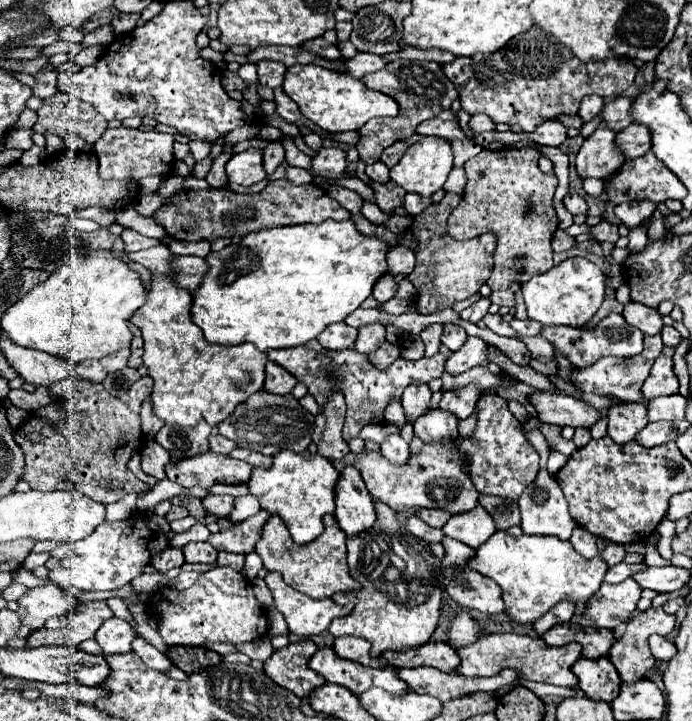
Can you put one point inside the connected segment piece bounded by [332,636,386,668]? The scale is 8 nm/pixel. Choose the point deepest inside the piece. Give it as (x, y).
(349, 647)

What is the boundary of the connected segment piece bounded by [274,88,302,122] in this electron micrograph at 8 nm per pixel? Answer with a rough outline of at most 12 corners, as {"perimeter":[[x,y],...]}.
{"perimeter":[[274,90],[276,112],[286,122],[302,118],[298,106],[284,94]]}

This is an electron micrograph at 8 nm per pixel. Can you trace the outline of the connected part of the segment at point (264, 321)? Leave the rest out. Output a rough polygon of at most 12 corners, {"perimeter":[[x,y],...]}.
{"perimeter":[[352,220],[206,258],[192,320],[262,352],[344,322],[390,272]]}

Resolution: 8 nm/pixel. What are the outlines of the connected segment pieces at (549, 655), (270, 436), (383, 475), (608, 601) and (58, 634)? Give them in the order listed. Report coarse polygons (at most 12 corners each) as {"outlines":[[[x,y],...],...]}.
{"outlines":[[[514,632],[458,648],[460,676],[512,668],[520,680],[578,686],[576,644]],[[256,392],[218,424],[240,448],[304,452],[314,416]],[[424,444],[404,466],[378,450],[356,468],[396,512],[462,514],[478,492],[454,444]],[[602,582],[580,624],[614,630],[630,620],[642,588]],[[102,600],[78,602],[62,630],[36,630],[26,646],[78,646],[112,610]]]}

